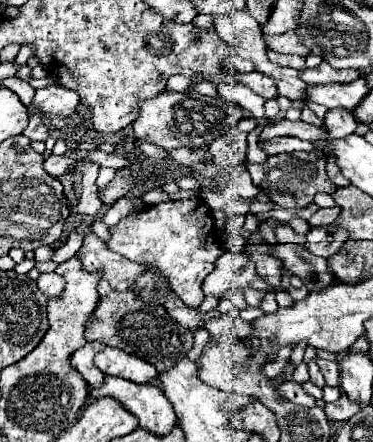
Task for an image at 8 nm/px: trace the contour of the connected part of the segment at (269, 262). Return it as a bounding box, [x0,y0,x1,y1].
[245,244,283,288]

